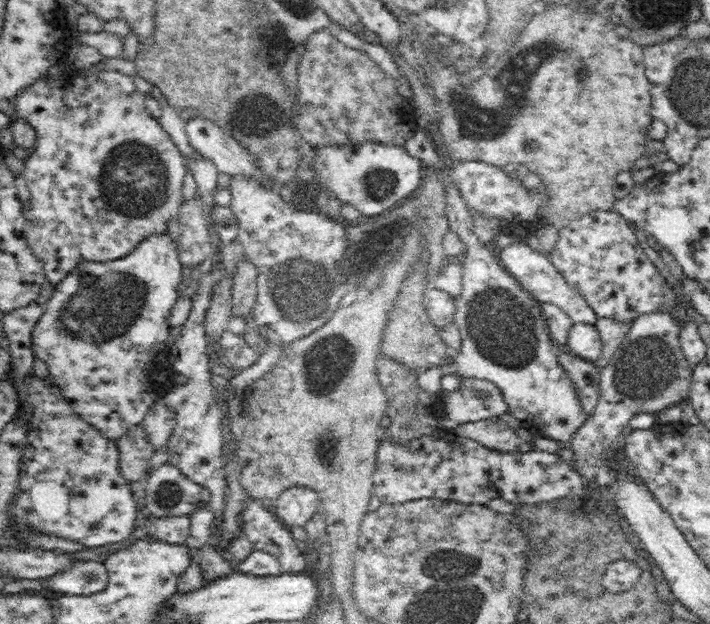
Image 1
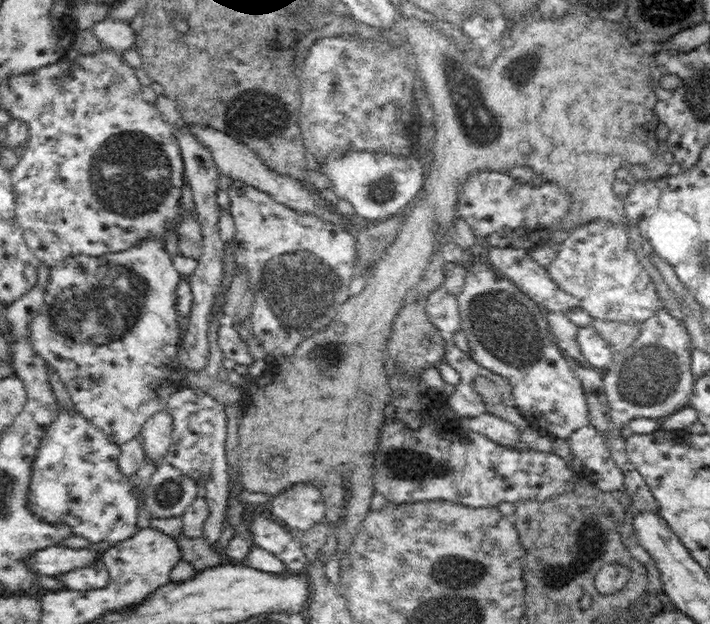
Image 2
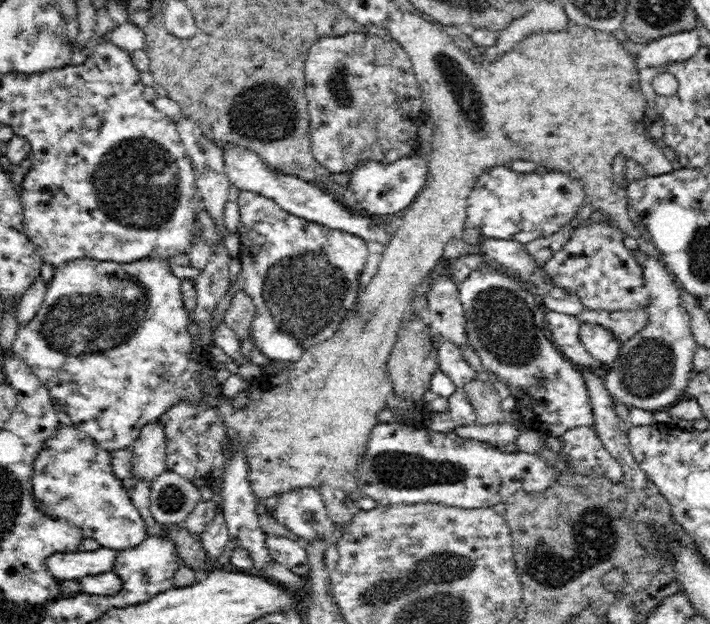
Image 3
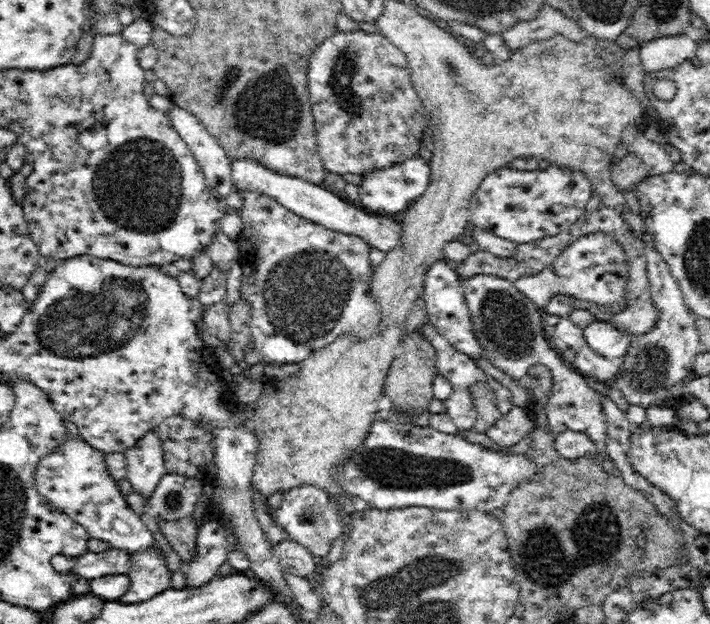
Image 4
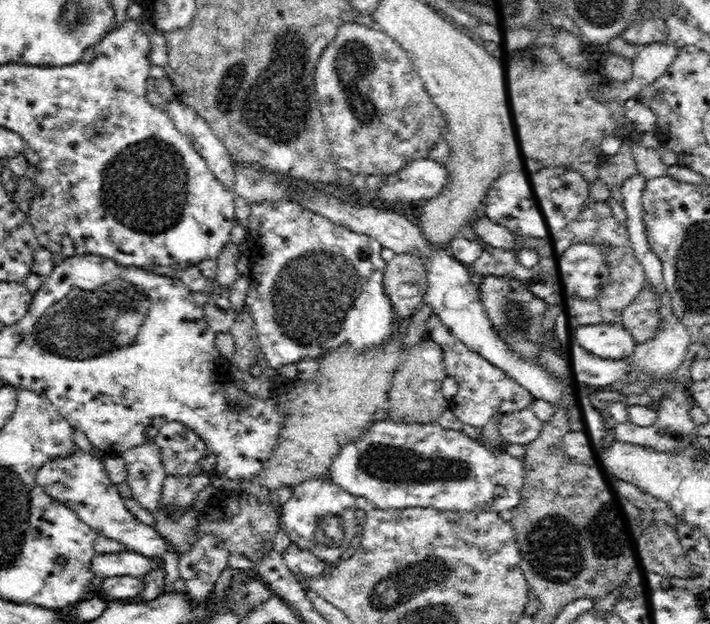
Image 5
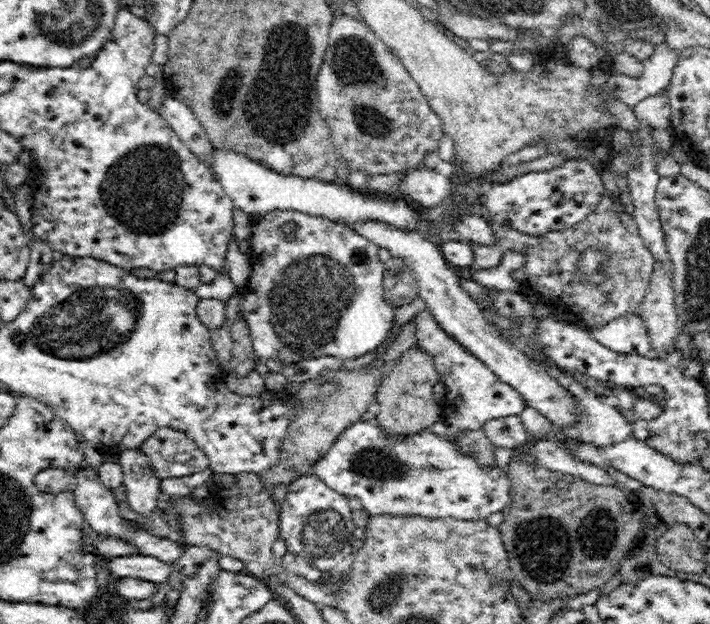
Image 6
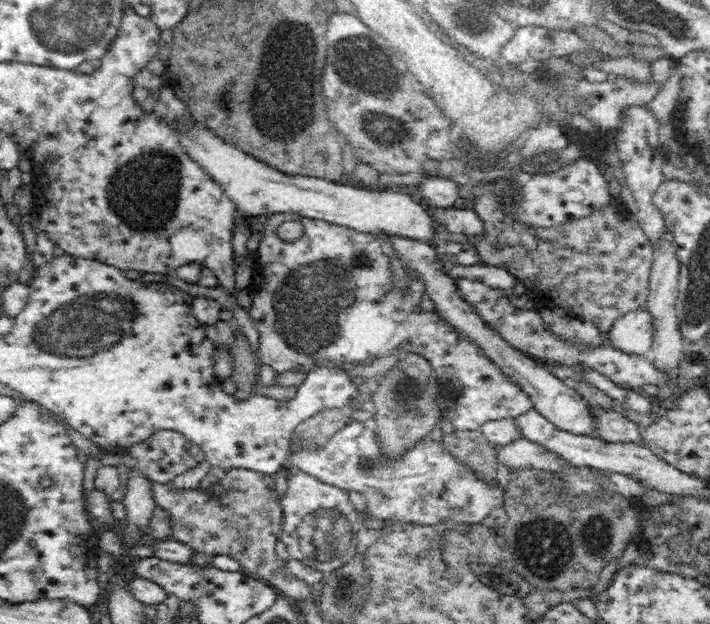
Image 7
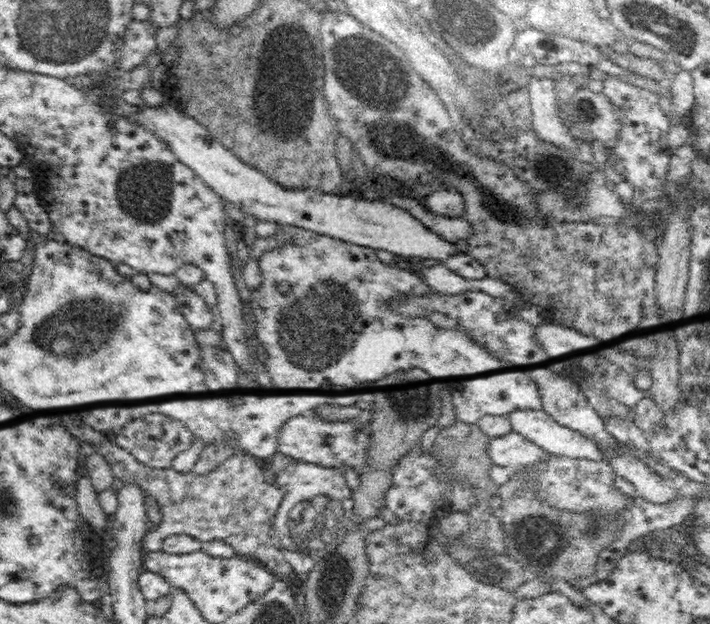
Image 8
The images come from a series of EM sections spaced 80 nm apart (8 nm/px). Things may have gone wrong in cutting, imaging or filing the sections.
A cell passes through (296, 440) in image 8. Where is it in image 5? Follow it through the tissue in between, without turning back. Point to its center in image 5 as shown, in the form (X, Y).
(398, 466)

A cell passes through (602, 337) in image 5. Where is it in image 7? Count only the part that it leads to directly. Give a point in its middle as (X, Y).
(633, 332)

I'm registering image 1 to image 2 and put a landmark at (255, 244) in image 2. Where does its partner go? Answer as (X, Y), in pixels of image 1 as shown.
(260, 250)

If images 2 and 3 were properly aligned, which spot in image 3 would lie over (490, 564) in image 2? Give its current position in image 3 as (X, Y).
(484, 558)

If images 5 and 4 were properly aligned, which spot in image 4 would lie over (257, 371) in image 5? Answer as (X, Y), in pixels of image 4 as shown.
(252, 372)

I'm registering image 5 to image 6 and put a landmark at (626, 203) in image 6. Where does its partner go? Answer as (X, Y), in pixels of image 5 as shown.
(616, 206)

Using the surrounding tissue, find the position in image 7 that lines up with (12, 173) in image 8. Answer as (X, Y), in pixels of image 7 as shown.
(14, 178)

